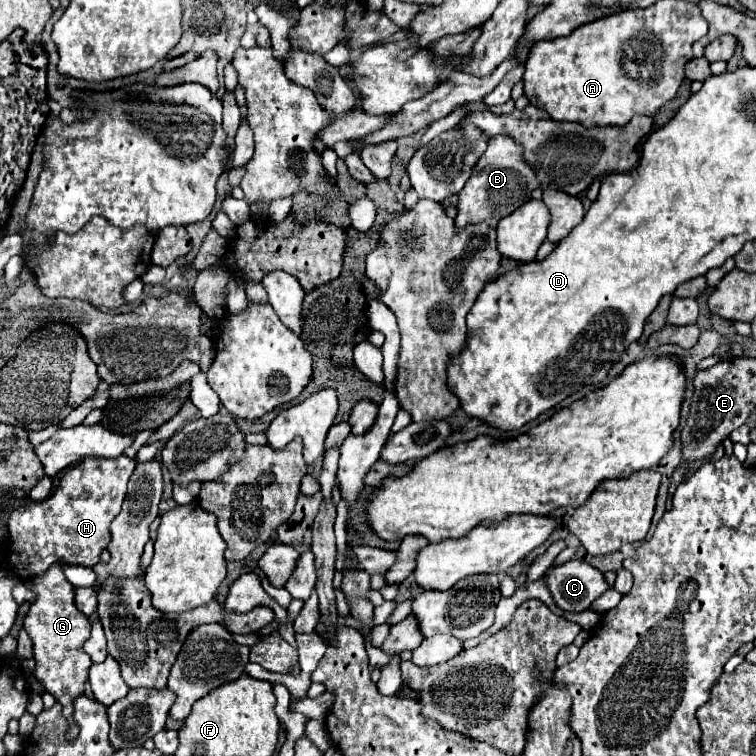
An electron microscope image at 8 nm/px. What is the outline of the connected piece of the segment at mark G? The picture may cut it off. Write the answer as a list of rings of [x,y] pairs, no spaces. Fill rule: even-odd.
[[[55,563],[43,575],[25,581],[25,587],[37,597],[25,615],[25,631],[33,641],[33,657],[37,661],[33,677],[55,695],[63,709],[69,711],[67,717],[71,719],[71,703],[85,693],[87,671],[91,667],[91,659],[83,651],[83,641],[87,641],[91,633],[91,623],[75,607],[75,587],[67,581],[63,569],[65,563]]]

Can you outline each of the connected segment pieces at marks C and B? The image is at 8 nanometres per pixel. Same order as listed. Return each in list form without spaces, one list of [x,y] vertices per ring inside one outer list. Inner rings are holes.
[[[579,559],[549,567],[543,581],[557,607],[577,613],[585,611],[599,595],[611,589],[601,569]]]
[[[499,135],[491,137],[487,141],[487,149],[473,167],[473,173],[465,187],[459,193],[457,201],[457,215],[455,215],[455,227],[465,229],[467,225],[477,225],[485,219],[503,219],[511,215],[515,209],[519,209],[523,203],[531,201],[531,193],[539,187],[539,181],[533,173],[533,169],[523,161],[523,153],[519,145],[511,137]]]

